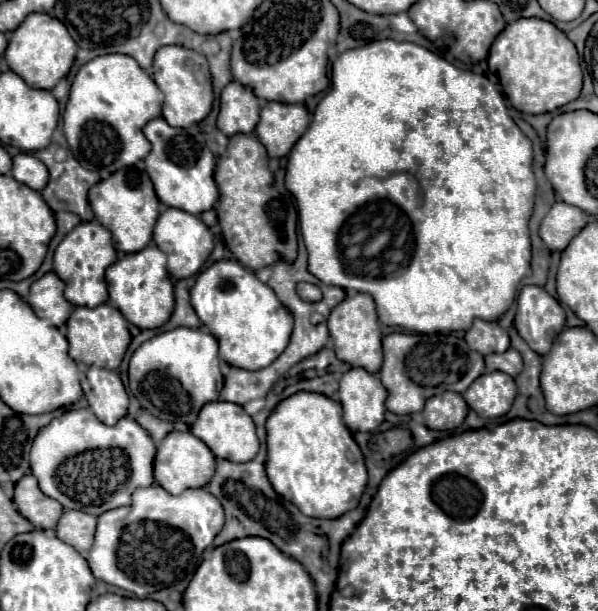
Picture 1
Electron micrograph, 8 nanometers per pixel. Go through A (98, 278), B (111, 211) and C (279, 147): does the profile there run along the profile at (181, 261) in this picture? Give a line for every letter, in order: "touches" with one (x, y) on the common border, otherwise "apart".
A: apart
B: touches (155, 224)
C: apart

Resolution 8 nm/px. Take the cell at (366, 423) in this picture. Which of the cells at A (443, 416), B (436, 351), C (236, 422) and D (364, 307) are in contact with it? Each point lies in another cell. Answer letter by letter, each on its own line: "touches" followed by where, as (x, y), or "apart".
A: apart
B: touches (385, 389)
C: apart
D: touches (365, 369)

